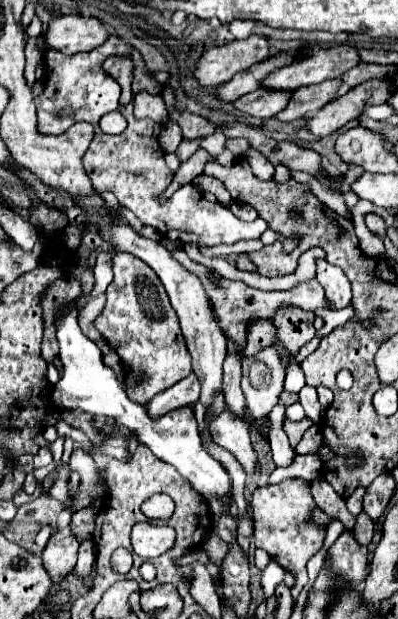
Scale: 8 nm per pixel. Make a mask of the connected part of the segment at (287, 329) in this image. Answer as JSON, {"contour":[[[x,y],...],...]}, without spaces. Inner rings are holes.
{"contour":[[[285,308],[291,312],[281,312],[275,314],[275,326],[277,326],[277,336],[279,336],[279,354],[283,360],[283,366],[287,364],[287,356],[283,354],[281,348],[287,348],[289,354],[297,354],[299,348],[309,342],[315,336],[315,312],[305,312],[305,310],[295,310],[295,308]]]}

